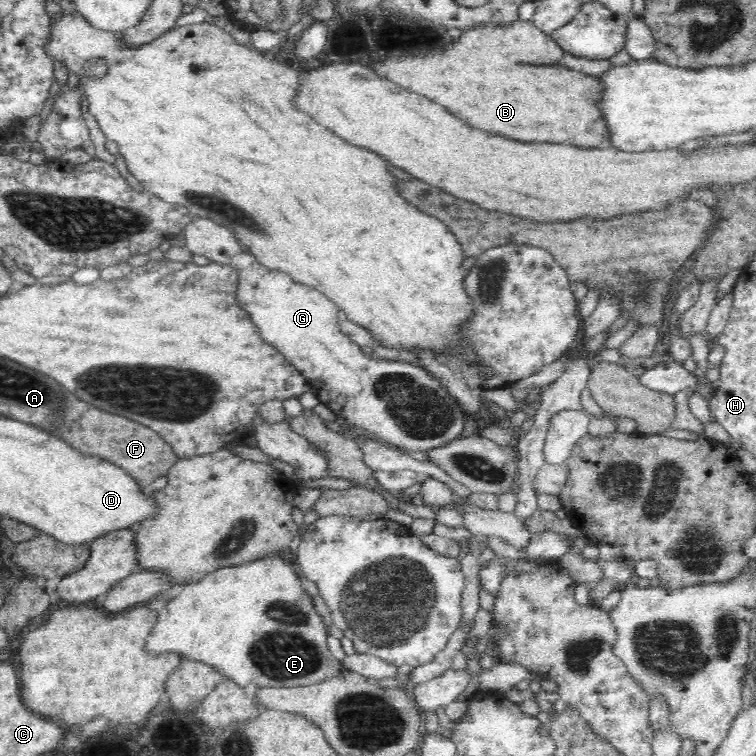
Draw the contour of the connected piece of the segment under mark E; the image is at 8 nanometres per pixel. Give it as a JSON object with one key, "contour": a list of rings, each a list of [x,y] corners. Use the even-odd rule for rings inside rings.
{"contour":[[[288,552],[270,554],[266,557],[244,562],[242,566],[220,568],[220,570],[214,570],[214,572],[209,572],[198,577],[195,581],[186,582],[182,592],[159,611],[156,624],[150,636],[148,636],[148,640],[146,640],[148,653],[164,653],[166,650],[182,652],[182,658],[202,660],[206,664],[216,666],[225,678],[231,678],[236,681],[236,684],[244,687],[247,687],[248,684],[252,684],[252,682],[262,688],[270,686],[276,688],[301,686],[316,684],[316,682],[328,680],[330,676],[336,676],[336,672],[340,672],[340,670],[343,669],[343,665],[330,653],[329,644],[327,643],[329,629],[322,621],[322,616],[314,609],[313,596],[308,595],[301,586],[302,577],[298,571],[298,565],[295,560],[288,555]]]}

